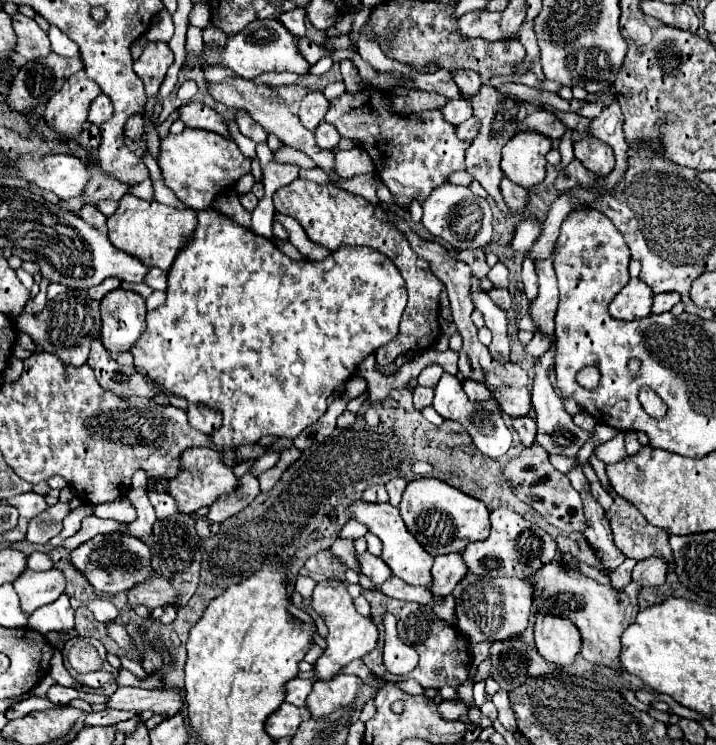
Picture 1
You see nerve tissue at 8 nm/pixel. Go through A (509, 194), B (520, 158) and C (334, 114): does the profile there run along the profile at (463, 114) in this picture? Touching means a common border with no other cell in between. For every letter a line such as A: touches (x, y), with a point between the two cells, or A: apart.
A: apart
B: apart
C: touches (446, 119)

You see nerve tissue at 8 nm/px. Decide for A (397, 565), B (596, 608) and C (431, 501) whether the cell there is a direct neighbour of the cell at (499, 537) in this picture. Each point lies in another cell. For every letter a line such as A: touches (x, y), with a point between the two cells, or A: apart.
A: apart
B: touches (544, 565)
C: touches (480, 540)

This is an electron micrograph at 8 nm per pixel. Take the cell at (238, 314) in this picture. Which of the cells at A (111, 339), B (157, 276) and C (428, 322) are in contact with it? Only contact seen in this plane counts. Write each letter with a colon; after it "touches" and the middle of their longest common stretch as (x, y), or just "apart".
A: touches (141, 332)
B: touches (167, 281)
C: touches (401, 277)

